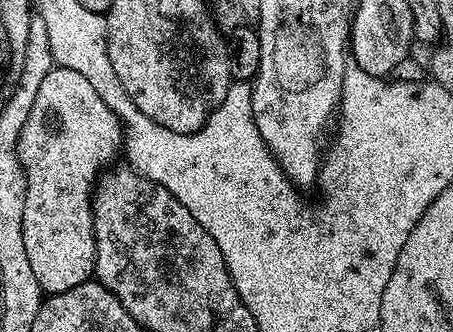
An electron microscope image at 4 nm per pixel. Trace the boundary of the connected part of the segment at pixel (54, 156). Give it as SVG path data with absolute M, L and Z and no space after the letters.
M58 65L52 66L51 71L45 73L45 81L41 81L41 89L37 89L33 109L29 109L25 129L21 129L18 153L23 175L27 179L23 214L25 257L29 257L29 265L33 265L33 277L37 277L39 288L47 295L77 289L77 285L88 282L94 276L95 230L91 200L95 184L105 165L116 162L115 154L118 151L120 154L124 143L123 124L113 113L113 109L109 109L109 105L105 105L105 101L97 97L87 78L81 77L81 73L73 69Z

